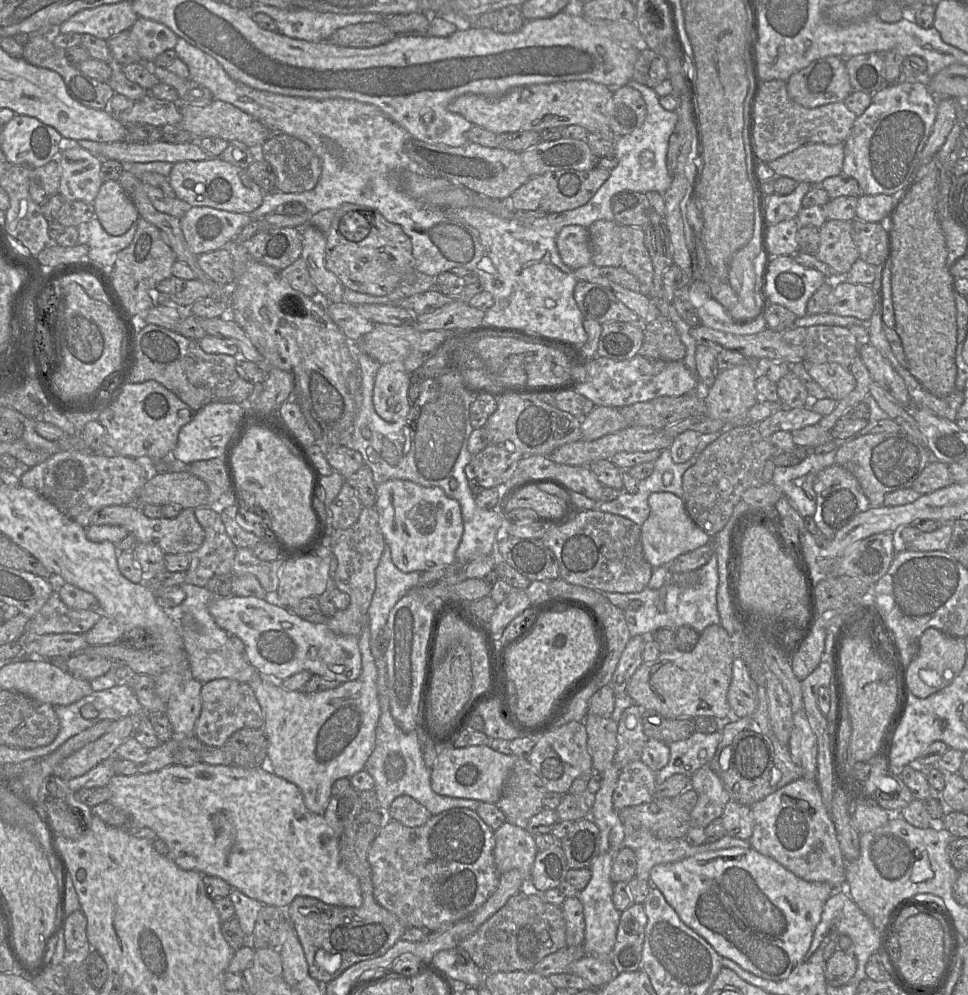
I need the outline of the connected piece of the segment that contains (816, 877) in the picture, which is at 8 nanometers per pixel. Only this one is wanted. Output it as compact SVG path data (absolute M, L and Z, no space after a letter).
M803 777L797 779L753 804L751 812L753 833L749 842L753 849L774 859L805 881L824 882L831 885L834 889L846 886L846 861L840 848L834 822L829 810L823 803L816 780L809 780Z

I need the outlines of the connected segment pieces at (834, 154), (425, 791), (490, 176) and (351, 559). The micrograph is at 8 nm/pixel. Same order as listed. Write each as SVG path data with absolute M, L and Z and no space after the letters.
M844 143L836 145L803 145L768 165L777 176L789 177L798 183L820 185L825 179L842 173Z
M378 694L380 704L380 716L376 726L375 748L366 761L363 770L366 770L374 779L374 791L378 799L378 810L385 813L384 820L386 820L386 813L388 812L393 800L402 795L408 795L422 804L431 815L437 815L441 812L454 808L468 808L476 811L480 801L463 798L453 798L443 796L435 793L431 788L431 769L429 769L423 759L423 750L418 737L417 730L405 733L396 724L390 711L389 694Z
M411 137L405 143L404 150L414 162L426 169L427 175L445 178L455 185L492 198L509 198L531 178L522 164L520 153L498 147L485 147L469 141L462 146L452 147L431 144Z
M364 507L358 521L348 529L331 530L331 548L337 558L337 568L332 582L335 587L350 597L349 606L337 610L328 618L327 626L337 635L359 636L367 624L367 611L375 591L375 571L386 545L379 527L379 514L375 507Z

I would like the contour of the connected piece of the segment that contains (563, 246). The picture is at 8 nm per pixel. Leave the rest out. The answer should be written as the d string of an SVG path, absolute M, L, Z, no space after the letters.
M580 225L564 226L556 237L561 260L573 271L592 262L588 228Z

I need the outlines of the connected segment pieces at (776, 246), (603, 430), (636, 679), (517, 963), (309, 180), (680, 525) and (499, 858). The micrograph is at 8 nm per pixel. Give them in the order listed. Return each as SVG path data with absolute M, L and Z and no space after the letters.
M796 218L771 224L767 246L773 256L792 256L799 251L797 232L800 225Z
M595 406L582 419L582 439L594 441L609 434L616 433L629 427L619 409L607 406Z
M720 624L710 625L700 633L699 640L691 651L676 649L663 652L654 661L642 663L630 678L626 693L642 709L655 710L667 718L696 719L700 716L724 718L731 709L727 691L732 679L734 659L733 645L728 632Z
M523 888L473 934L462 940L458 948L464 949L484 974L493 974L532 972L543 958L566 946L566 923L561 907L548 903L542 894Z
M272 133L262 145L261 158L273 168L276 175L275 191L301 193L312 190L322 174L320 158L302 140L285 133Z
M655 492L648 498L650 515L641 528L641 542L646 560L652 568L668 566L678 556L707 544L711 537L690 518L682 498L670 492Z
M505 821L494 831L493 850L495 866L500 875L517 869L529 884L531 871L538 853L534 835Z

